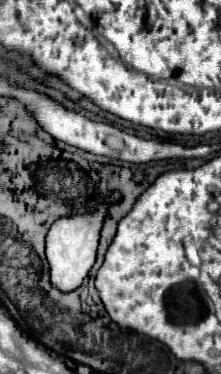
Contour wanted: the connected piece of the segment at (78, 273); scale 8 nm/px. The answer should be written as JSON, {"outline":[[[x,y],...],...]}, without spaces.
{"outline":[[[99,204],[95,212],[75,214],[71,218],[59,218],[51,226],[47,234],[47,260],[51,266],[51,282],[55,288],[61,288],[61,292],[71,292],[79,288],[81,282],[87,278],[91,266],[95,264],[99,230],[101,230],[105,212],[107,212],[107,206]]]}

